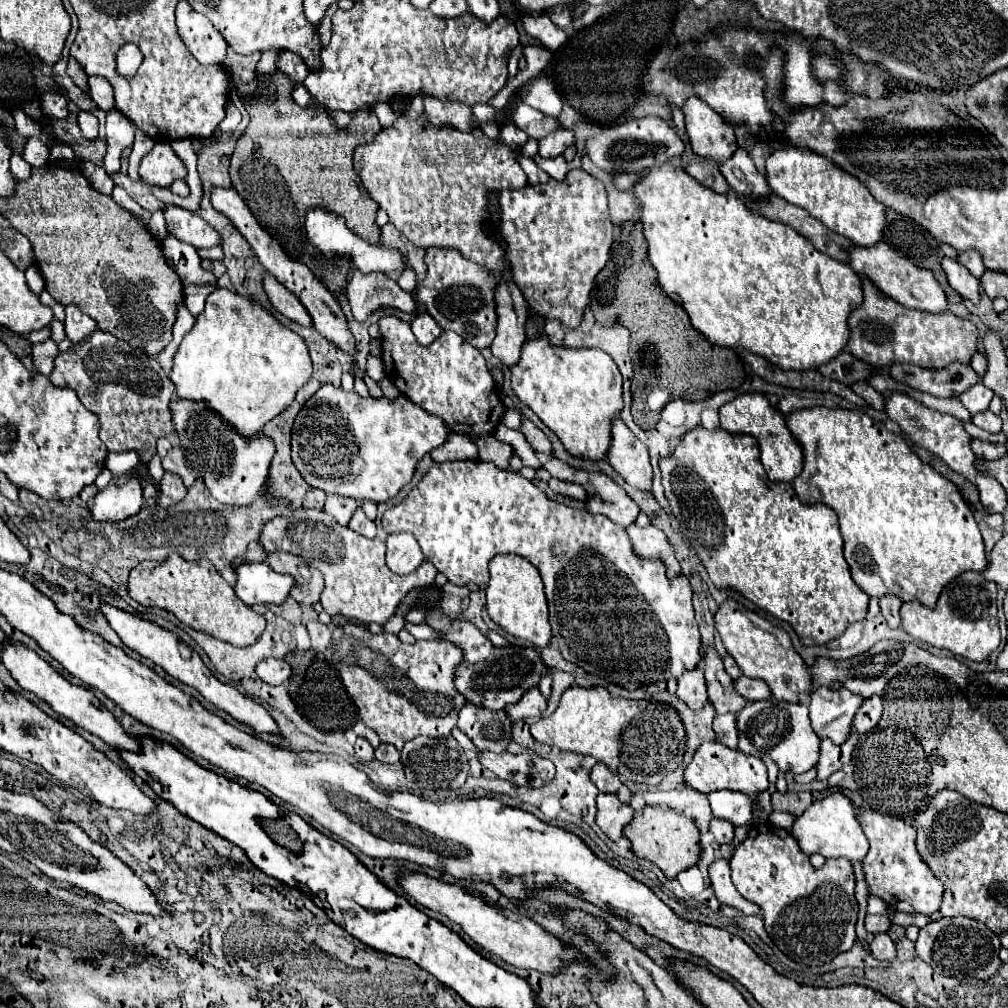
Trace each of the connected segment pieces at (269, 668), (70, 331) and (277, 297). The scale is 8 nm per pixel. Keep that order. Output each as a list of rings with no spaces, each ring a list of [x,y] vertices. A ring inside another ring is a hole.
[[[266,658],[262,660],[258,666],[256,666],[256,674],[260,680],[264,680],[266,684],[272,684],[272,686],[278,686],[278,684],[284,684],[292,670],[288,666],[286,660],[276,660],[276,658]]]
[[[70,304],[66,306],[66,320],[64,320],[64,330],[66,336],[72,340],[72,344],[82,342],[84,338],[88,338],[98,326],[94,324],[94,320],[90,316],[86,316],[78,306]]]
[[[264,272],[264,276],[262,276],[262,286],[264,286],[264,292],[268,294],[270,304],[272,304],[282,316],[294,320],[294,322],[300,324],[300,326],[312,326],[312,318],[310,318],[310,314],[304,310],[302,302],[300,302],[290,290],[286,290],[270,272]]]

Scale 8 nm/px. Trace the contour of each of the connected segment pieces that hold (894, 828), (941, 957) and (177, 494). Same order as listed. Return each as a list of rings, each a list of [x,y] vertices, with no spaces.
[[[856,808],[856,816],[870,840],[870,850],[862,860],[862,870],[868,884],[868,894],[882,898],[896,912],[932,914],[940,910],[944,884],[922,862],[916,850],[916,830],[910,820],[882,814],[874,808]]]
[[[966,916],[940,918],[936,922],[930,922],[926,928],[920,930],[920,936],[916,940],[916,954],[920,960],[934,966],[934,970],[942,970],[946,976],[956,974],[958,980],[992,978],[1002,964],[1002,960],[998,958],[998,950],[998,936],[986,924],[976,924],[976,920],[970,920]]]
[[[166,472],[158,484],[158,500],[156,502],[160,508],[168,508],[168,506],[180,502],[186,496],[186,492],[188,490],[186,490],[182,478],[172,472]]]

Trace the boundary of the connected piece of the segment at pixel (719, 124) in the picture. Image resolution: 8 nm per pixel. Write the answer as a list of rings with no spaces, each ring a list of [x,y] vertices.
[[[688,98],[682,112],[686,116],[686,128],[694,154],[718,164],[726,162],[726,158],[734,154],[738,148],[734,128],[728,126],[710,106],[706,106],[706,102],[700,102],[700,98]]]

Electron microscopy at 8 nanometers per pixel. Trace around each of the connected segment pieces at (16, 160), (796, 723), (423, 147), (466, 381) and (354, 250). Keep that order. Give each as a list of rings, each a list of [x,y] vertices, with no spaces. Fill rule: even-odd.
[[[14,154],[14,156],[12,156],[12,174],[14,174],[18,180],[26,180],[26,178],[30,178],[30,174],[32,174],[32,166],[30,166],[20,154]]]
[[[758,700],[748,702],[738,714],[736,714],[736,726],[738,726],[738,746],[736,750],[752,756],[768,756],[774,760],[780,772],[794,772],[804,774],[818,762],[820,752],[820,738],[814,734],[810,720],[808,720],[808,708],[802,704],[788,704],[788,702],[774,702]]]
[[[426,114],[410,122],[404,116],[398,116],[392,128],[382,128],[372,144],[360,146],[354,154],[354,168],[358,170],[364,188],[378,202],[382,210],[388,212],[390,222],[418,248],[456,248],[466,258],[474,260],[488,270],[508,270],[504,264],[504,250],[488,236],[486,218],[488,218],[488,192],[498,192],[504,188],[524,188],[526,174],[522,172],[517,160],[518,153],[506,148],[494,140],[478,140],[478,148],[464,148],[472,140],[472,134],[462,134],[452,126],[436,128],[428,122]]]
[[[384,316],[378,326],[384,336],[382,360],[386,366],[386,376],[404,396],[428,414],[440,416],[452,432],[468,436],[486,436],[494,432],[500,424],[504,404],[494,394],[494,382],[480,350],[462,342],[462,338],[450,330],[442,332],[442,336],[428,348],[422,348],[418,346],[410,324],[398,320],[396,316]],[[390,360],[394,366],[390,366]]]
[[[310,210],[306,214],[306,232],[308,232],[308,240],[312,246],[316,246],[320,252],[324,252],[326,258],[336,258],[336,256],[350,256],[352,266],[364,274],[368,272],[394,272],[400,266],[404,266],[402,262],[402,254],[398,250],[388,250],[382,246],[372,246],[366,240],[362,240],[360,236],[356,236],[352,230],[346,228],[344,220],[336,214],[328,214],[326,210]]]

